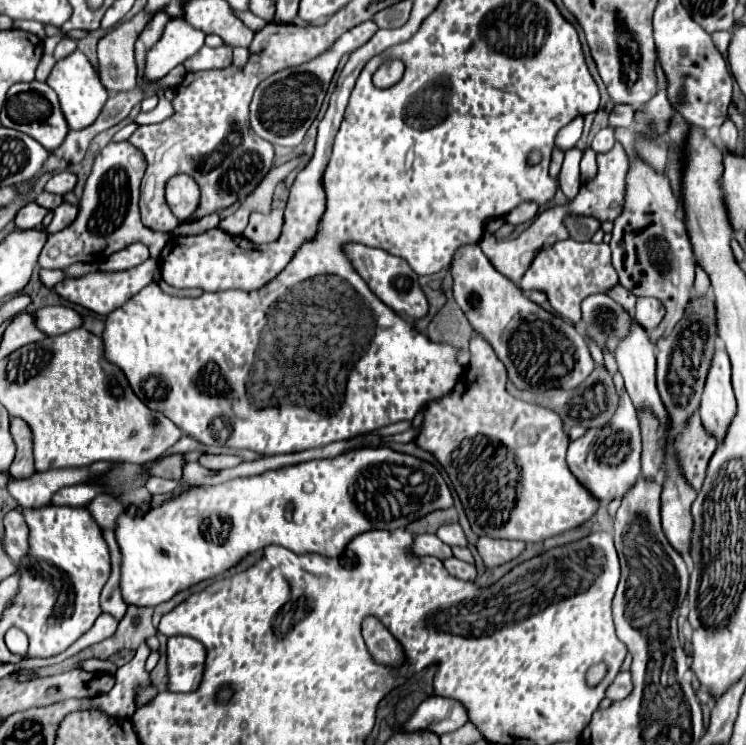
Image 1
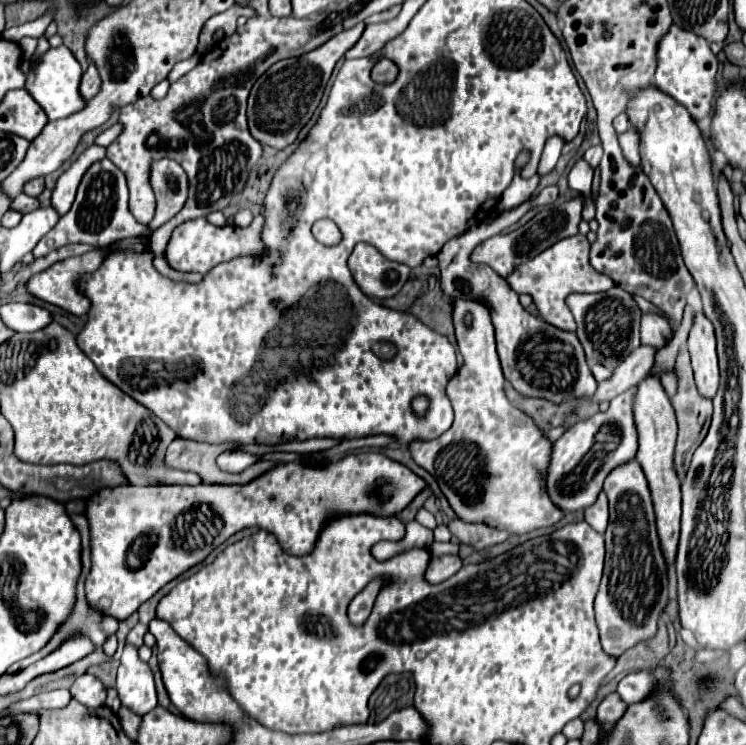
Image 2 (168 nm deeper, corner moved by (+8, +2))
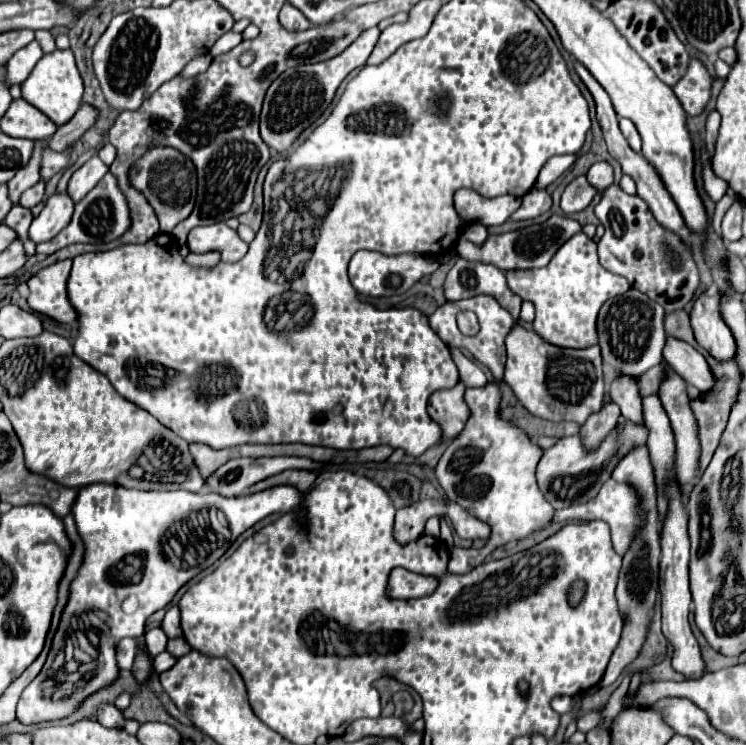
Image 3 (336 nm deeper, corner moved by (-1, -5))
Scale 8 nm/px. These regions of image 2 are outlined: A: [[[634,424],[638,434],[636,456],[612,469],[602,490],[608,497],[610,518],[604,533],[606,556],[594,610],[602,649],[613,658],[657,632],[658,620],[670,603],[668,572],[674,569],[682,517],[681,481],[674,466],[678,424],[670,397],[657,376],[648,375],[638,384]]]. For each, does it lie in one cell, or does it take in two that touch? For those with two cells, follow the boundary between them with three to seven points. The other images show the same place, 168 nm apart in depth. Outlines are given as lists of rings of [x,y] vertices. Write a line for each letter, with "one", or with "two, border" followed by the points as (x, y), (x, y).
A: two, border (634, 459), (640, 465), (647, 482), (660, 550), (663, 553), (664, 561), (669, 570)

